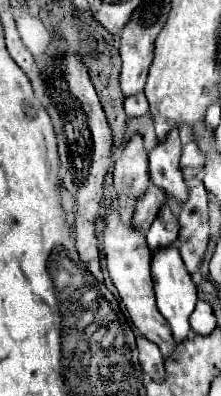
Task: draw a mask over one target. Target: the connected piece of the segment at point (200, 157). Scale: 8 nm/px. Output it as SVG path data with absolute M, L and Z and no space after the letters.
M189 142L183 146L183 156L181 156L181 170L185 180L191 180L197 172L201 172L205 166L205 154L201 154L201 148L197 142Z

